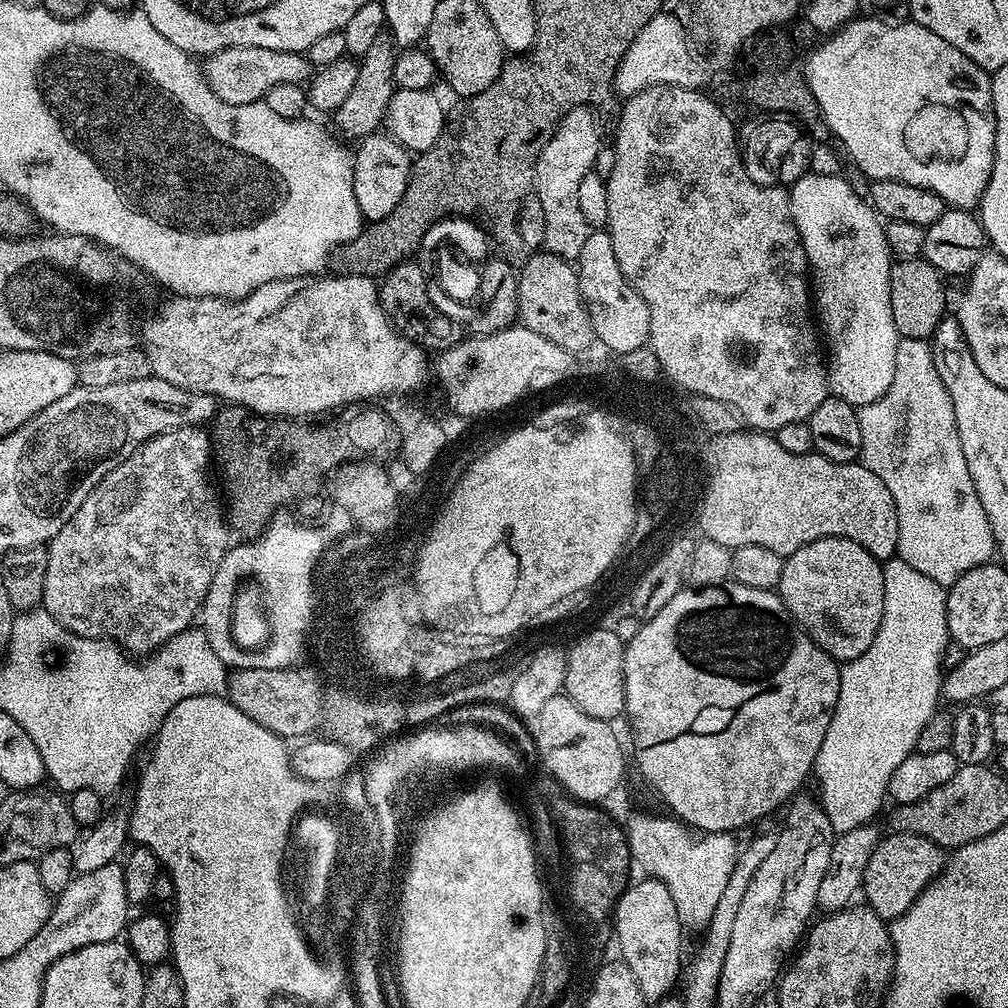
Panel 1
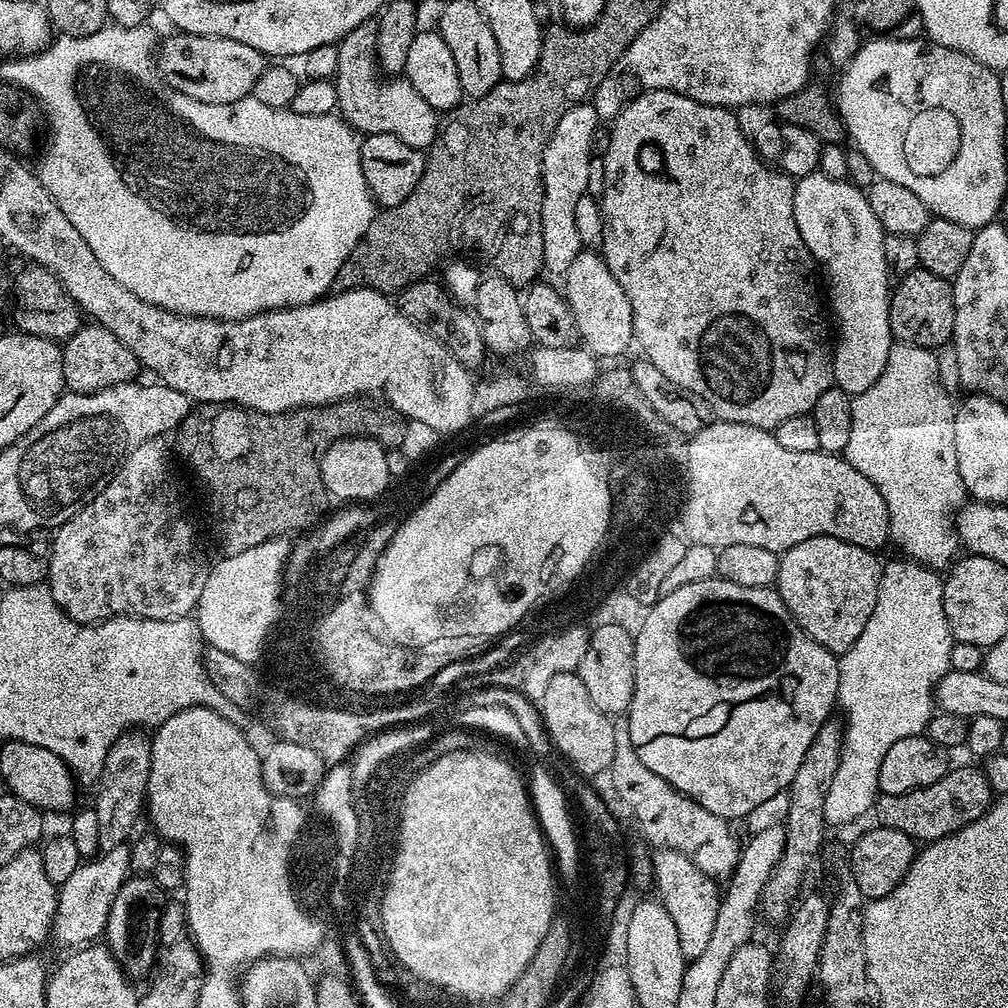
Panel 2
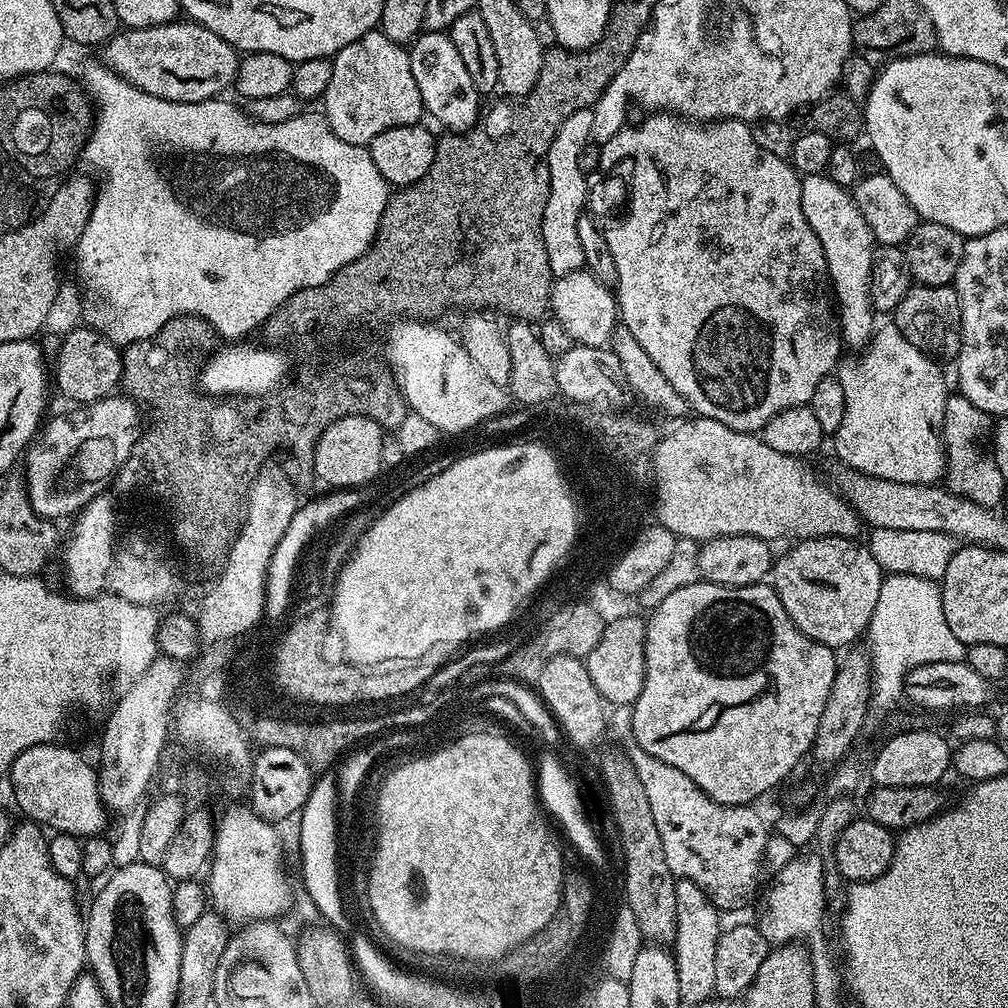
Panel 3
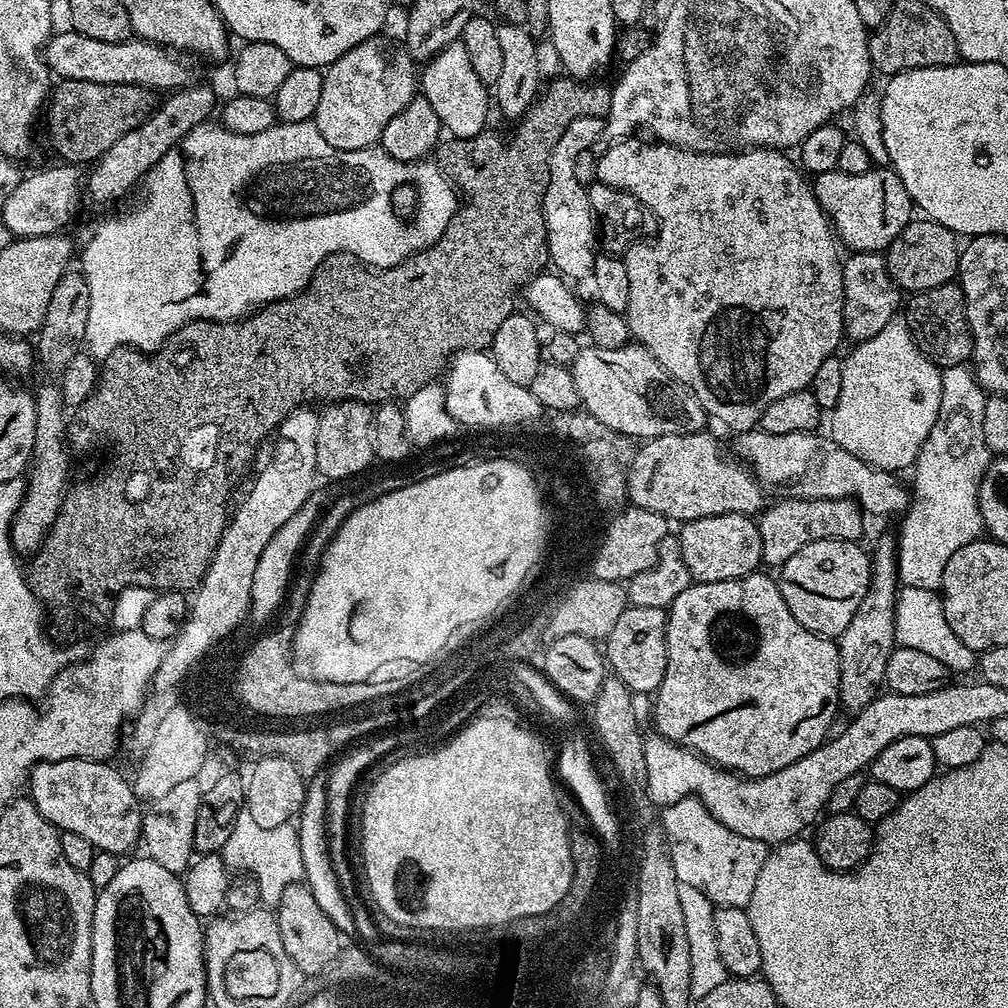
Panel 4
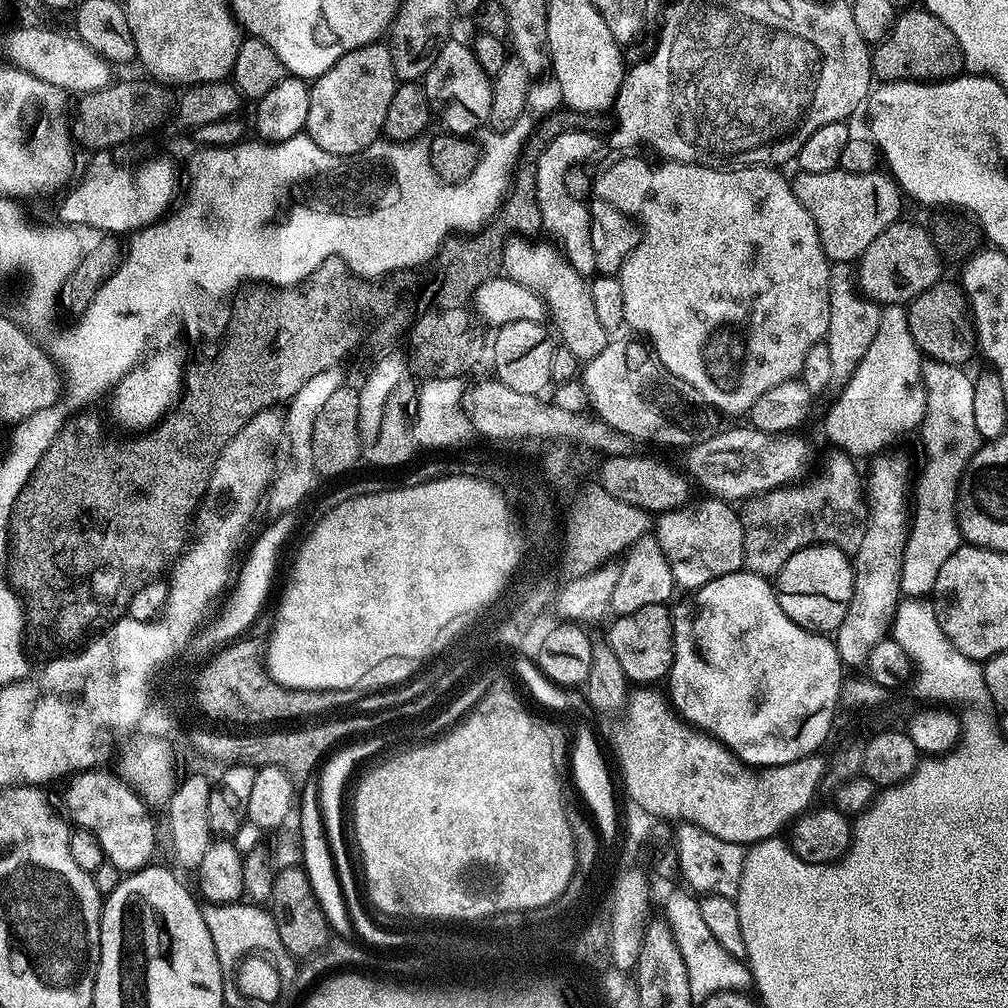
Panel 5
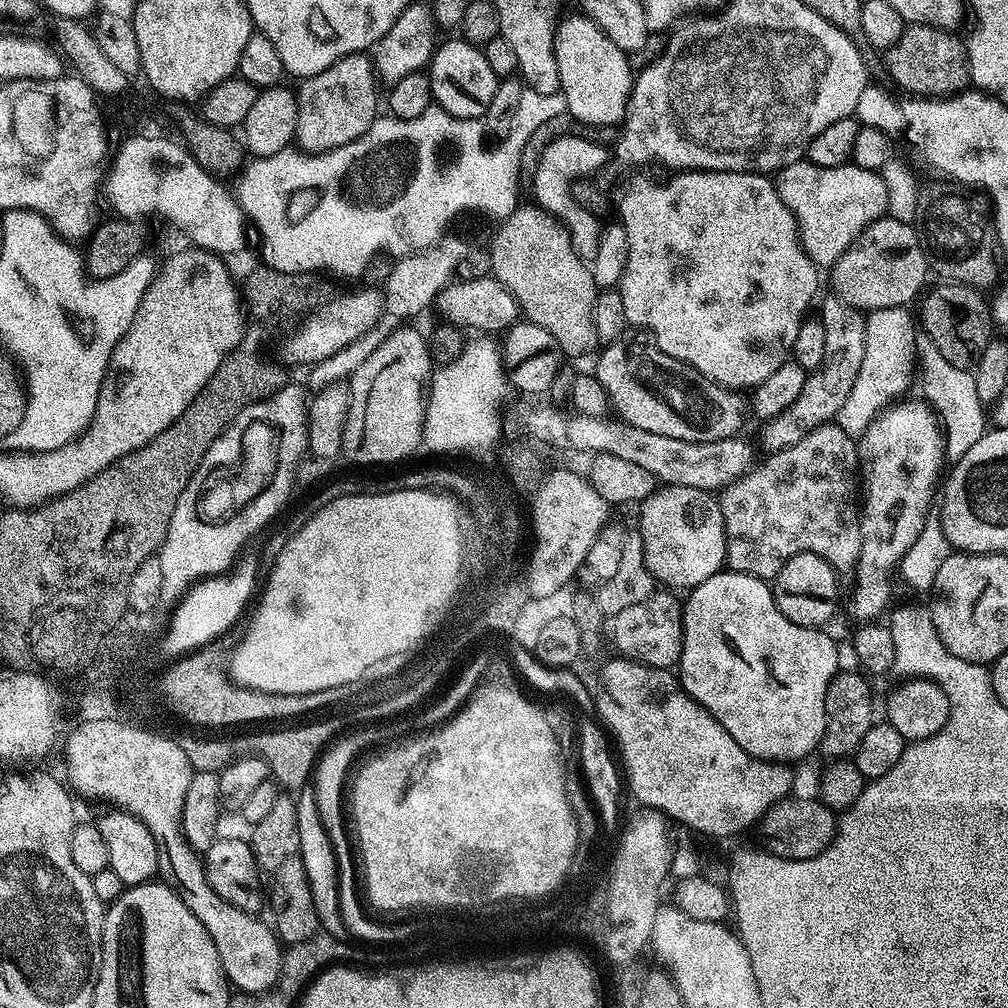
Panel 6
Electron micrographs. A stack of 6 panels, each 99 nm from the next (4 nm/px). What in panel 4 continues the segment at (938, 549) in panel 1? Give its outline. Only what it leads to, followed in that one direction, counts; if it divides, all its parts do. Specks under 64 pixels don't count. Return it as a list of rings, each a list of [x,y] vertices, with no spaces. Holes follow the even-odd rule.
[[[897,314],[874,334],[874,338],[861,340],[856,348],[842,363],[842,394],[838,402],[830,409],[832,429],[830,435],[842,450],[850,450],[854,458],[862,458],[870,466],[884,472],[895,473],[896,468],[911,469],[919,456],[920,447],[926,442],[931,427],[938,418],[939,398],[942,391],[941,369],[916,345],[908,329],[908,321]]]

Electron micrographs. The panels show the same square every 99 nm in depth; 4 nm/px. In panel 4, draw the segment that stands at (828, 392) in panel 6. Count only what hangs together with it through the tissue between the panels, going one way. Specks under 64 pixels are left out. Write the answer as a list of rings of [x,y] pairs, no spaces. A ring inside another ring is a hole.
[[[852,252],[843,257],[844,335],[852,342],[869,340],[902,308],[902,292],[888,273],[887,259],[878,252]]]

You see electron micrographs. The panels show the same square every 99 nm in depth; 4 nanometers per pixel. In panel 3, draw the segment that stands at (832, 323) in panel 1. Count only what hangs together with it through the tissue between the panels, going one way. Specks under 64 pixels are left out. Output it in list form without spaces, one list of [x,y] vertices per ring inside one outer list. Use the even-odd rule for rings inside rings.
[[[827,174],[805,176],[800,185],[806,222],[810,222],[810,228],[814,234],[818,234],[818,242],[822,242],[843,343],[855,350],[863,349],[872,339],[878,324],[877,313],[872,307],[872,231],[862,210],[858,210],[855,195],[849,189],[838,186],[838,182],[834,182]]]

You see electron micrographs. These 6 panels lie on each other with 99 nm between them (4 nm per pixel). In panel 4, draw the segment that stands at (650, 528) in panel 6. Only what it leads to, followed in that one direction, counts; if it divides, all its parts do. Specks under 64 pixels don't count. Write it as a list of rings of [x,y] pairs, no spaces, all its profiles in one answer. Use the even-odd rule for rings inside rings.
[[[737,512],[722,514],[721,516],[707,516],[697,520],[689,520],[679,525],[678,539],[682,550],[682,562],[686,562],[686,570],[692,575],[693,581],[705,584],[706,582],[726,582],[737,580],[743,576],[750,576],[762,564],[762,540],[760,525],[752,516],[743,516]]]

